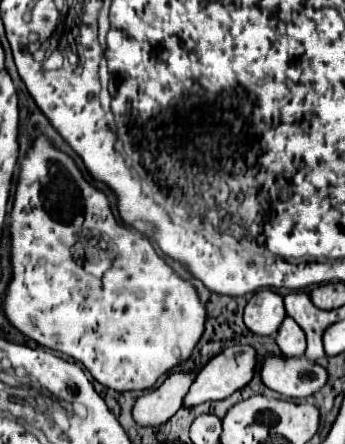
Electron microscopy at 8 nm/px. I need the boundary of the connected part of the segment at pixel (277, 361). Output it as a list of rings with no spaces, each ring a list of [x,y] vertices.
[[[268,356],[264,358],[260,374],[270,390],[288,398],[308,398],[328,382],[326,368],[308,362],[304,356],[290,360]]]

